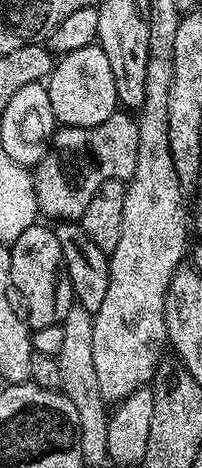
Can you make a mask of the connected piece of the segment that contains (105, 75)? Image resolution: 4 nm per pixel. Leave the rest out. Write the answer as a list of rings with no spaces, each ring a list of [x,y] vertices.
[[[98,42],[83,46],[81,50],[62,55],[46,77],[45,85],[49,94],[50,105],[56,121],[65,128],[96,128],[109,117],[115,115],[120,107],[117,98],[117,86],[113,82],[113,66],[109,66],[109,57]]]

